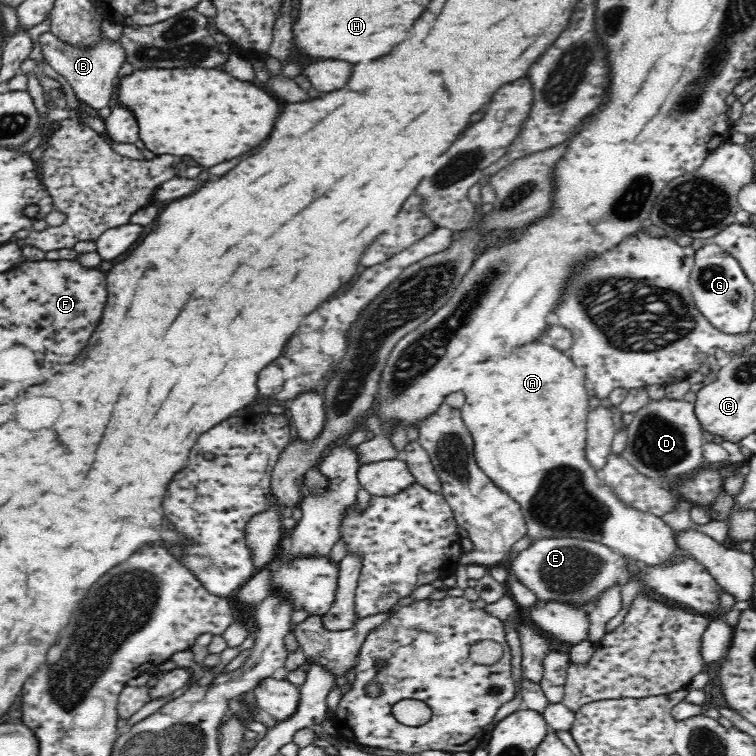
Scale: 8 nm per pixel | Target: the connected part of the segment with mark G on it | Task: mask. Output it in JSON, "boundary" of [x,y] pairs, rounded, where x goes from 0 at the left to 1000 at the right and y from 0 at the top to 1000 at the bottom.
{"boundary":[[[943,317],[919,333],[911,368],[911,380],[923,410],[944,433],[963,442],[988,438],[999,415],[999,381],[979,353],[978,347],[958,335]]]}

